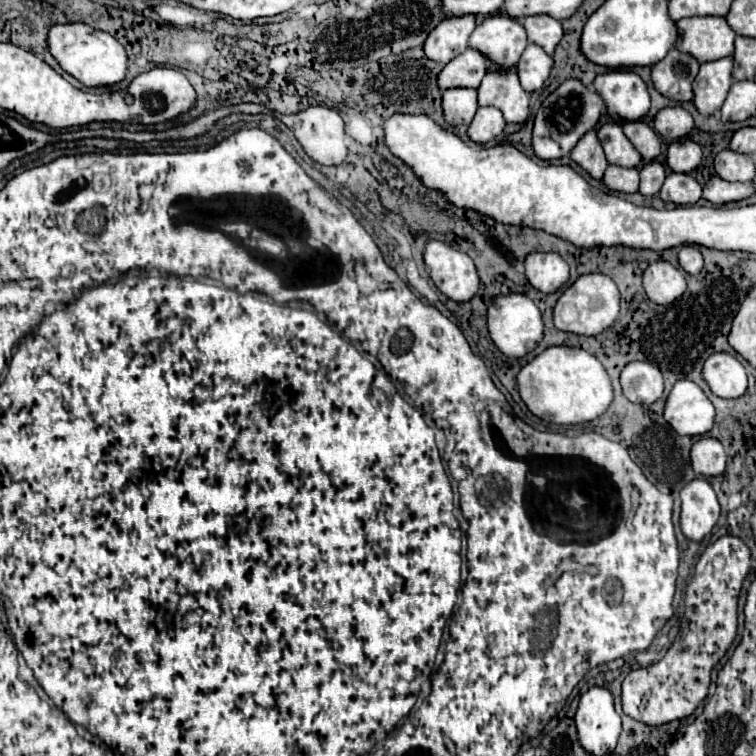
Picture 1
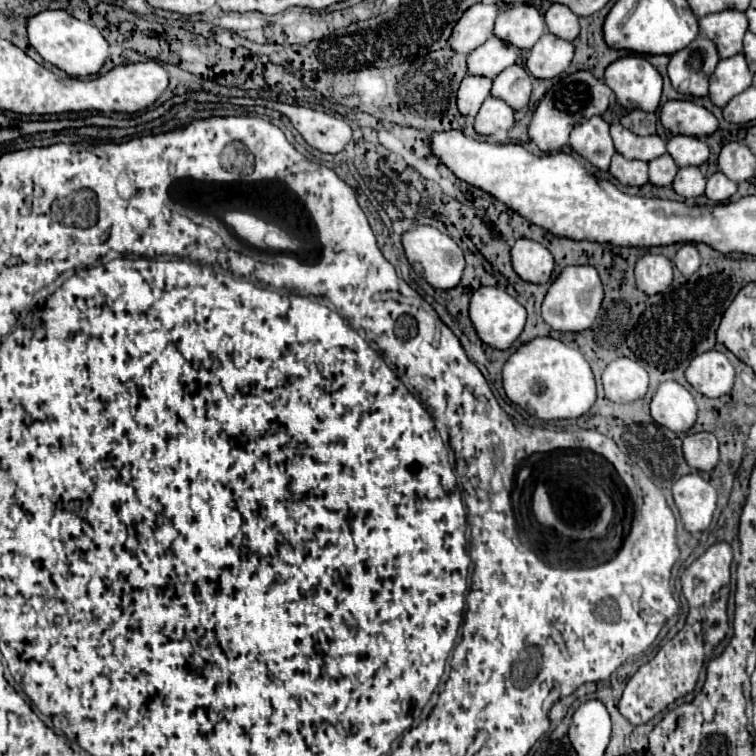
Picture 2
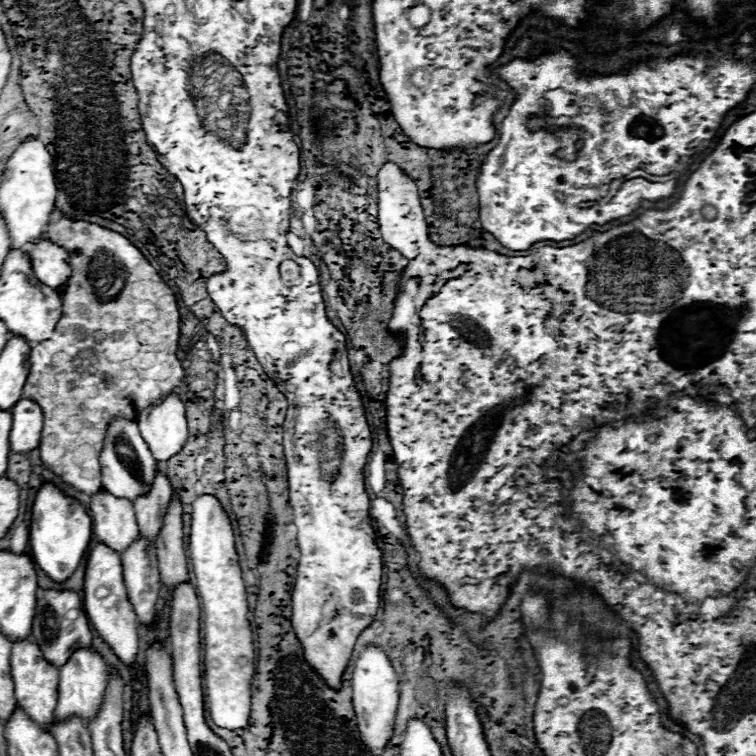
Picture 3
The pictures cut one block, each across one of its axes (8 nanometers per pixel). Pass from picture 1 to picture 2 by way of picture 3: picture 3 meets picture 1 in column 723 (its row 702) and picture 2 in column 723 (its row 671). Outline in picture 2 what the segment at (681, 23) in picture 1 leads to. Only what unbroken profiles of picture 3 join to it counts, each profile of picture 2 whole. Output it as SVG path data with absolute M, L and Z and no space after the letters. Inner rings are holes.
M724 10L702 18L702 34L718 44L722 58L742 52L742 38L748 30L748 18L738 10Z

